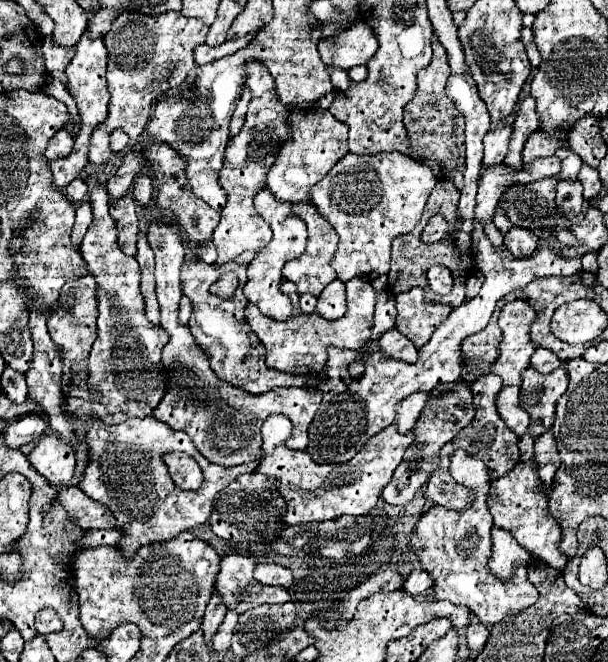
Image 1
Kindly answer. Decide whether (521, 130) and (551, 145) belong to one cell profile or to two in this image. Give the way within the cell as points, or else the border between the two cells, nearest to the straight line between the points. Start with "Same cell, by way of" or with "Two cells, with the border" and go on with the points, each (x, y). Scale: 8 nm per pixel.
Two cells, with the border (524, 166), (522, 160), (522, 152), (524, 146), (526, 145), (527, 139), (540, 128)

